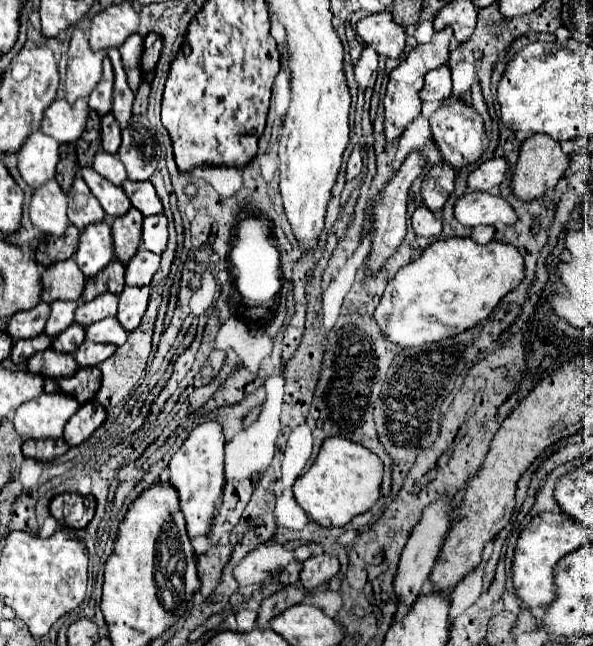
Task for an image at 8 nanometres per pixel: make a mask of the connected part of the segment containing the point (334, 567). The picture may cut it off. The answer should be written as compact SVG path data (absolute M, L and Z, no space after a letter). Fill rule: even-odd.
M326 553L314 555L306 559L302 565L304 569L300 573L300 581L308 591L328 583L340 571L340 561L334 555L326 555Z

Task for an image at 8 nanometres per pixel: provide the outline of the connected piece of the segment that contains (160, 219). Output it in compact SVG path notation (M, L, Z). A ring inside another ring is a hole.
M152 215L144 219L142 229L142 243L144 249L160 255L168 241L168 229L166 229L166 217L164 215Z

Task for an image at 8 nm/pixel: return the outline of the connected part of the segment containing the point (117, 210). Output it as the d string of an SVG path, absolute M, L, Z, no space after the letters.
M90 167L88 169L80 169L80 175L86 181L86 185L90 187L92 195L100 201L100 205L102 205L106 215L118 217L118 215L124 215L130 209L130 199L124 195L122 187L116 187L116 185L108 183L108 179L98 175Z

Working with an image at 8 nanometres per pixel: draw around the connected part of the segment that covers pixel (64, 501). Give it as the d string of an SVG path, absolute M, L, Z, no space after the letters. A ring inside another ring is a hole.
M62 493L52 499L50 513L52 517L66 527L72 529L84 529L96 511L96 499L94 497L82 497L78 493Z

